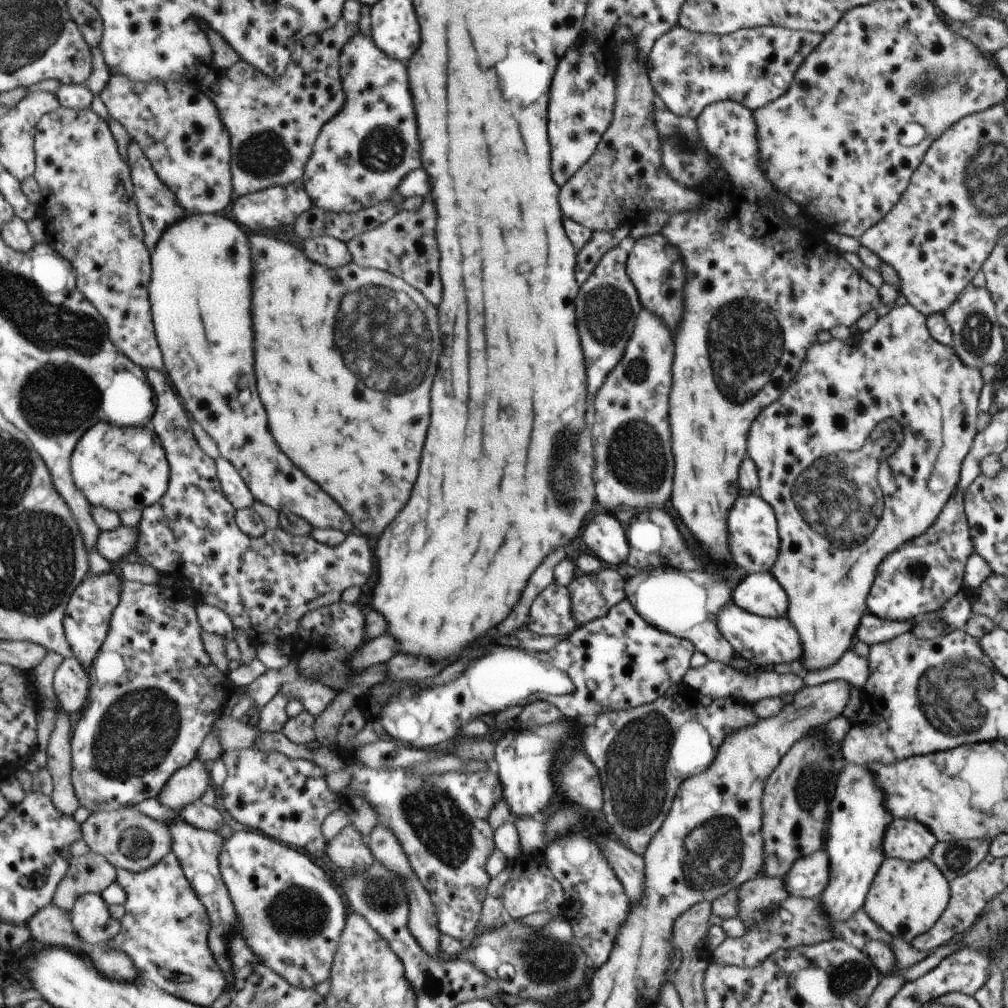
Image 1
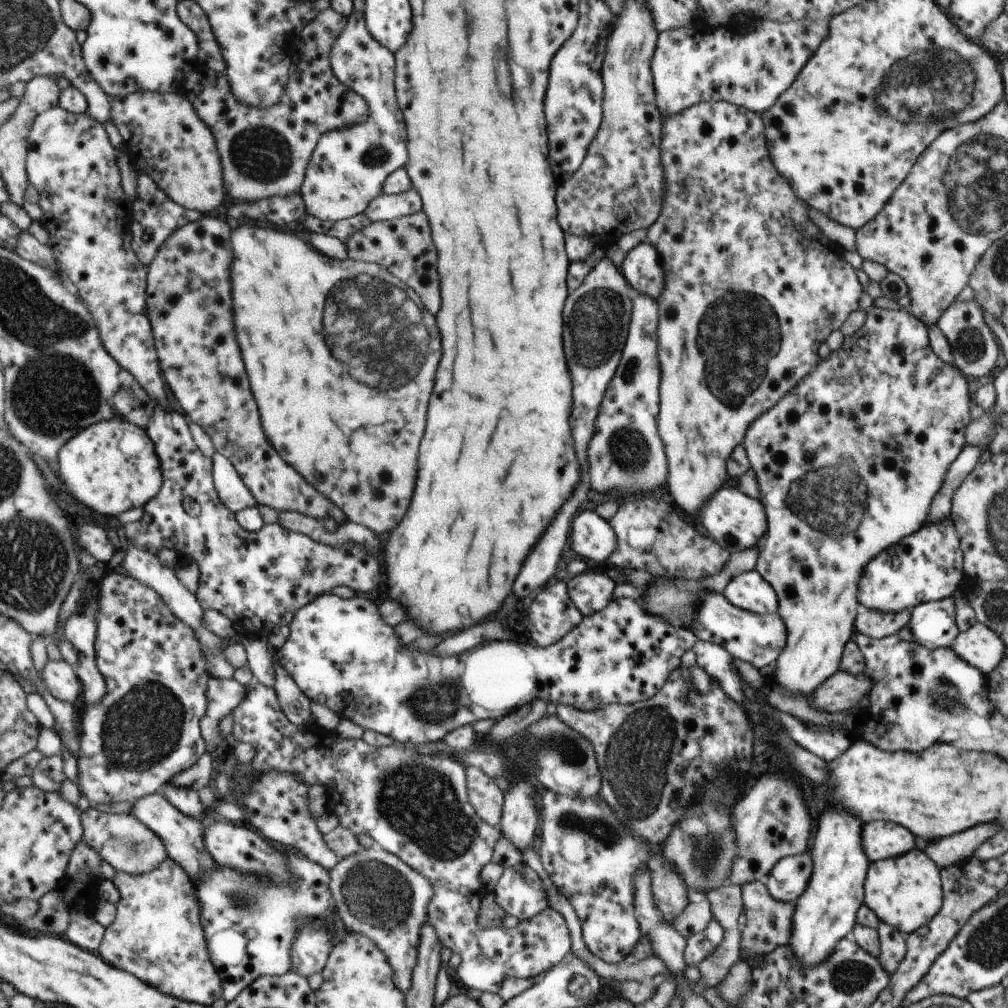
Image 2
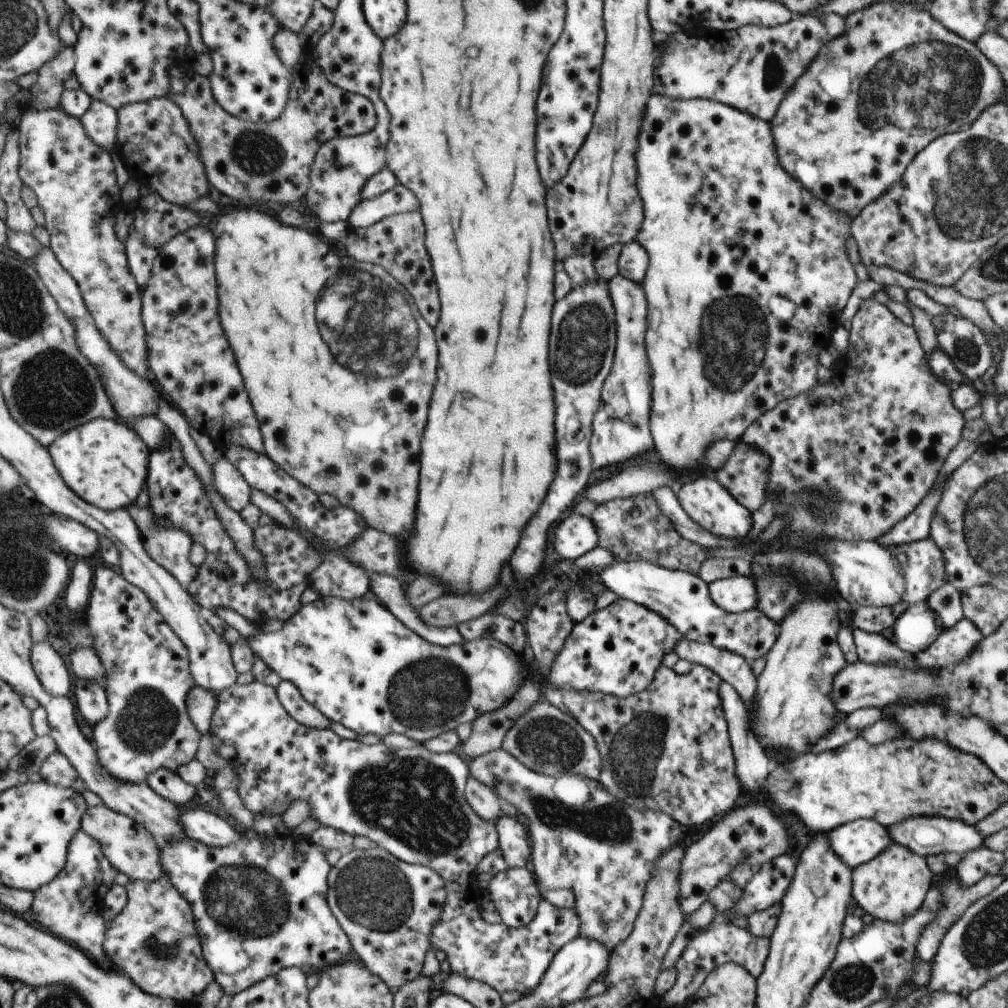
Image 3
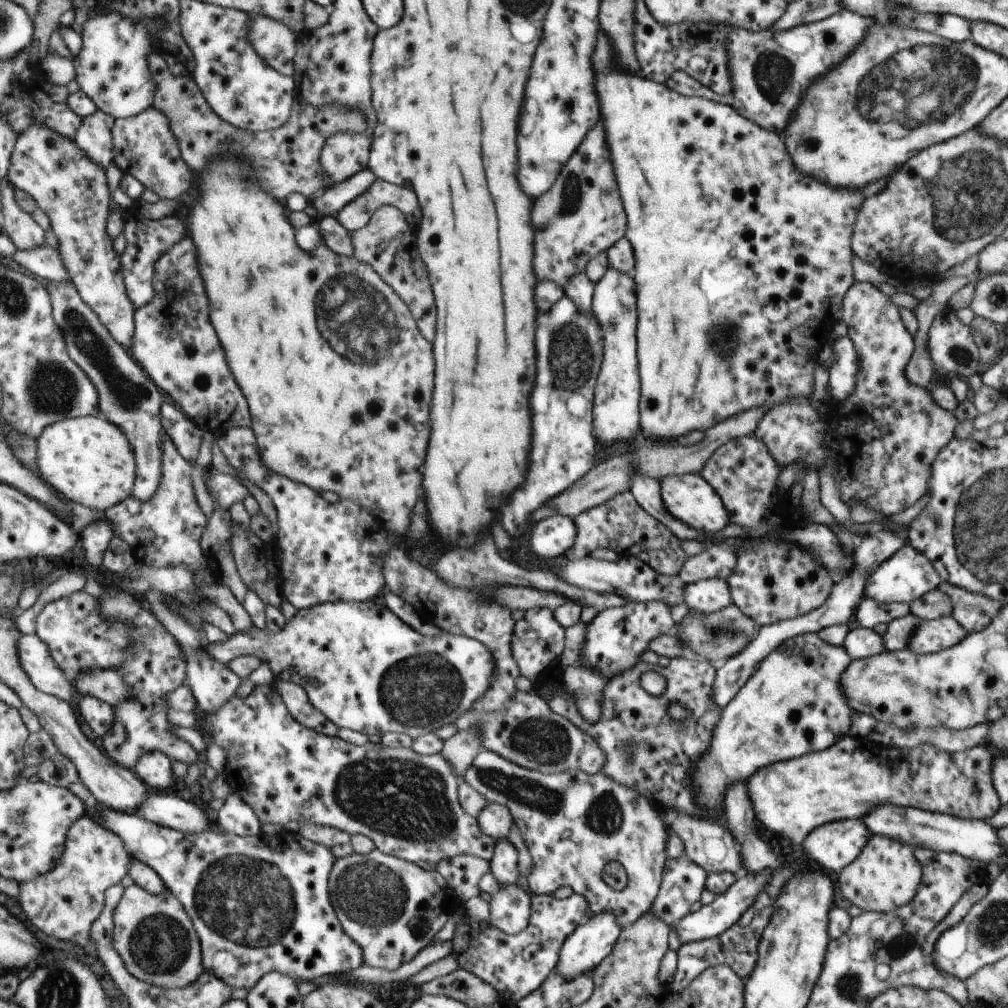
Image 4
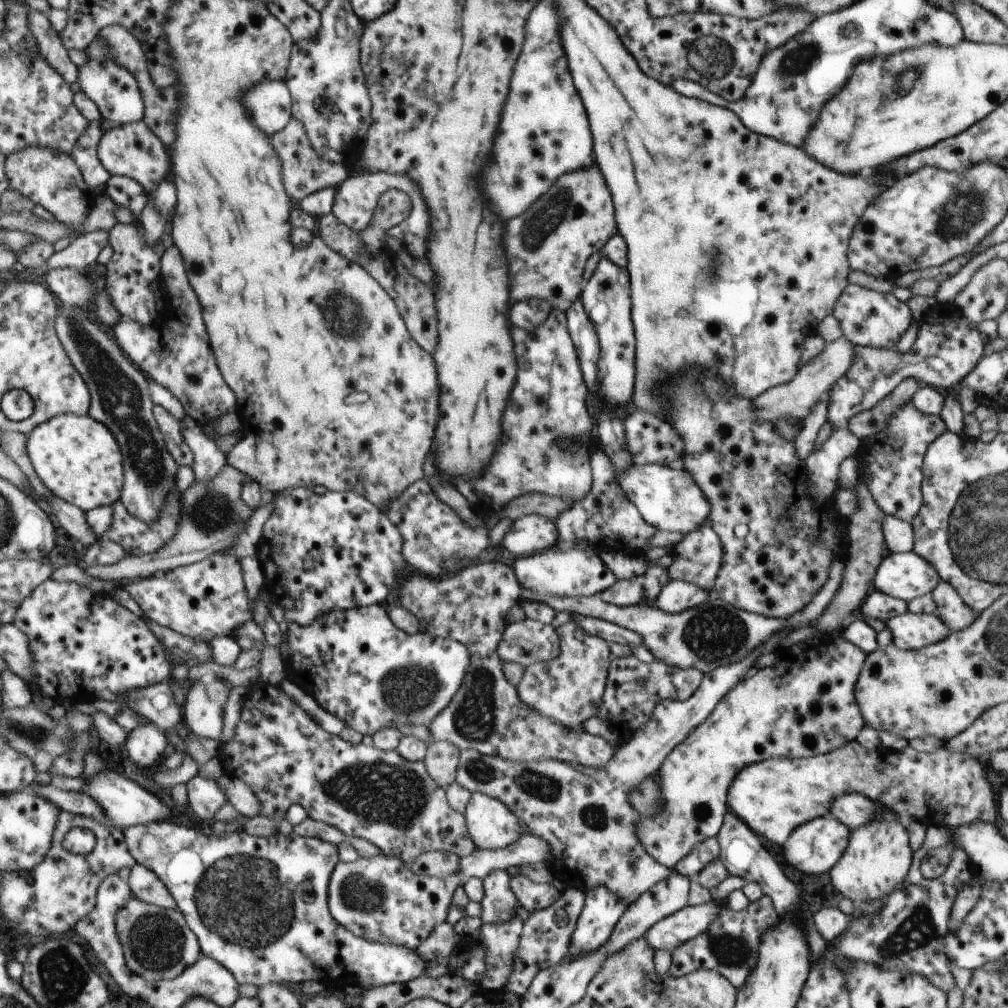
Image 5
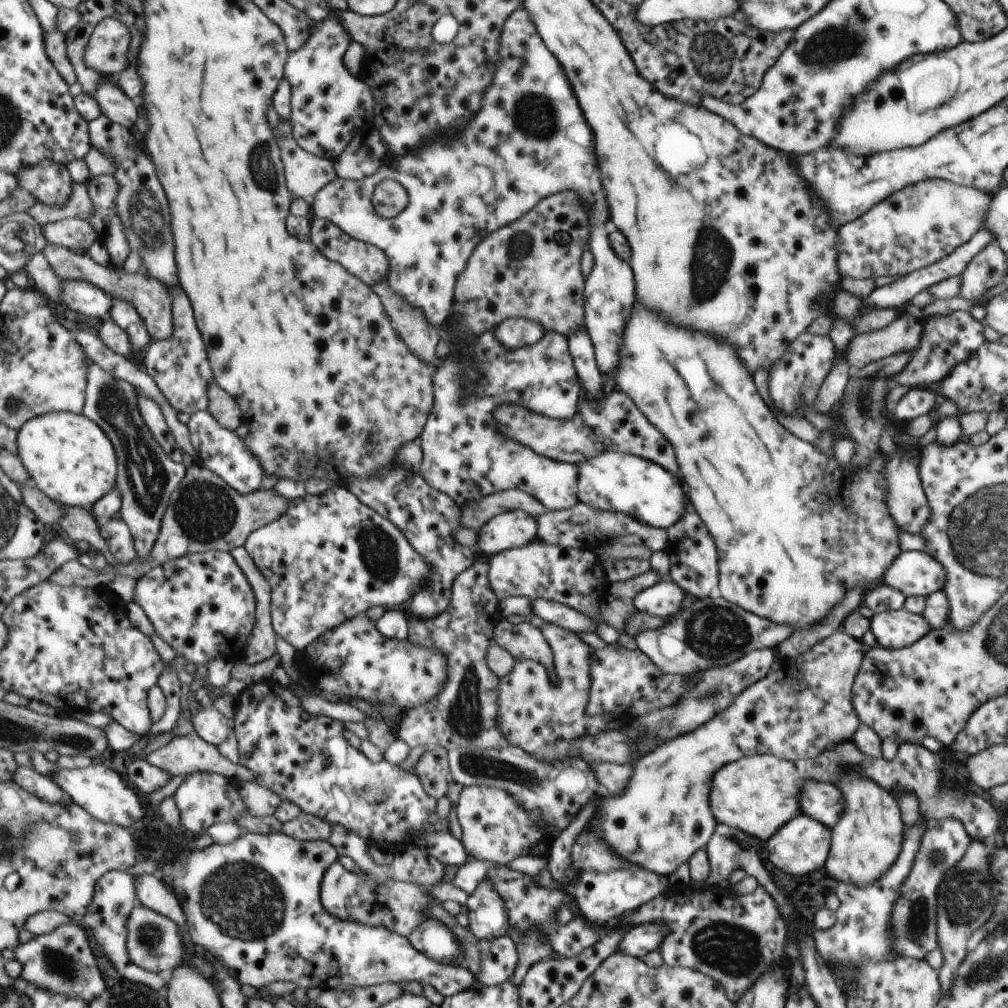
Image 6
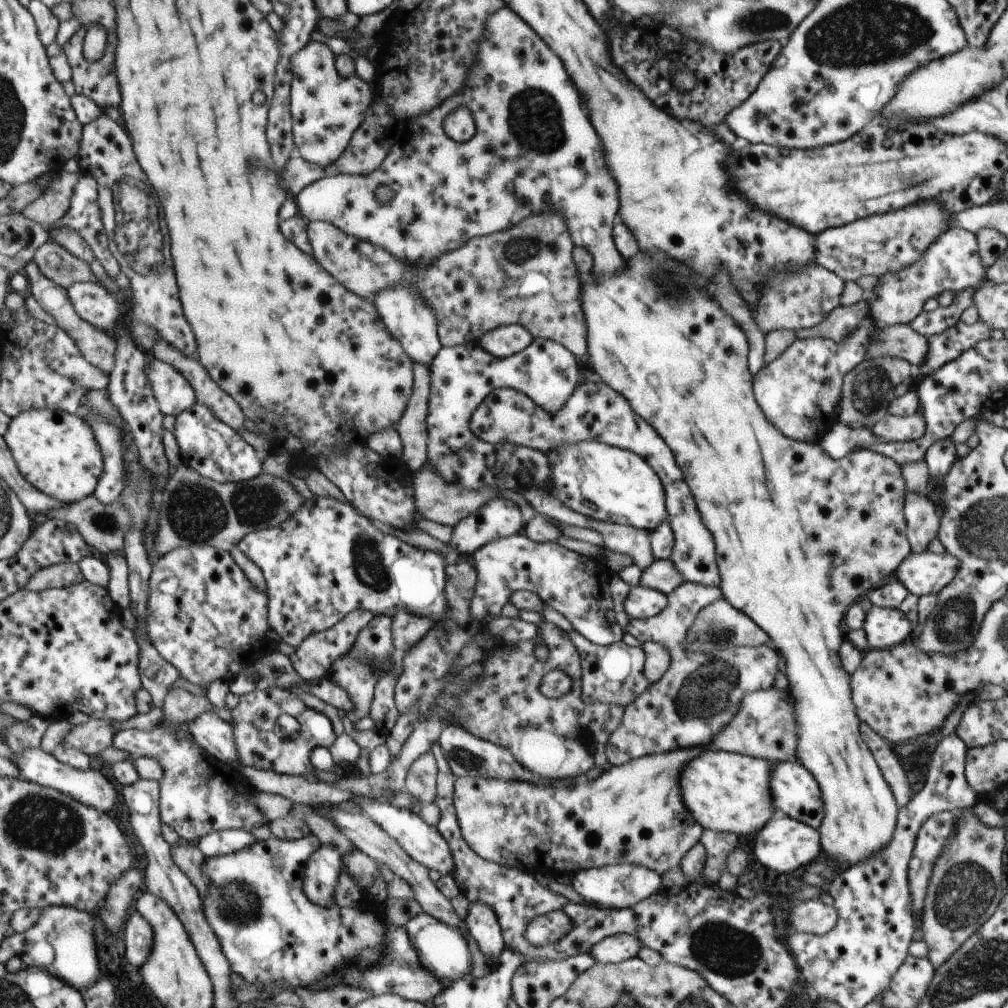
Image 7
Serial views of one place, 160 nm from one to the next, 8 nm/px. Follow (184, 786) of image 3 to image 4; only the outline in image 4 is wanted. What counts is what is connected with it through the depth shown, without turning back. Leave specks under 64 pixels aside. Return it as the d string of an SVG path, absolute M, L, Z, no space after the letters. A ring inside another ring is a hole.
M162 751L146 754L139 761L138 768L134 770L150 788L157 790L169 790L175 784L175 772L173 772L173 758Z

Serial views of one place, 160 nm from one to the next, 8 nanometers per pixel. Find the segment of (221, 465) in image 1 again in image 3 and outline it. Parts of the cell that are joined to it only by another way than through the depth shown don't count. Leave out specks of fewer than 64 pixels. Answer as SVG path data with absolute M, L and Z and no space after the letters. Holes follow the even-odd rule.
M225 454L212 465L212 469L216 489L233 510L241 512L252 503L252 486Z

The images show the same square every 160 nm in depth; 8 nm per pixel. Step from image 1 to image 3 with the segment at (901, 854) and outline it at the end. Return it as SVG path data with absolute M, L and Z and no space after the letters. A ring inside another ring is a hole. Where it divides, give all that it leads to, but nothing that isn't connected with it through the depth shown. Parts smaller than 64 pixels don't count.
M875 819L851 821L827 833L830 847L851 869L883 853L893 840L888 828Z

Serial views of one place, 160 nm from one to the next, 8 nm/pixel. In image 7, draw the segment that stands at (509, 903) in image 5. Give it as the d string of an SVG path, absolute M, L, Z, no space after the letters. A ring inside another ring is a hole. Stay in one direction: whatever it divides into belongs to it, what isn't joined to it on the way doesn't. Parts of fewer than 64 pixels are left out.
M468 903L467 914L463 922L468 934L478 944L483 959L486 960L489 957L497 960L506 947L501 926L492 908L485 903Z

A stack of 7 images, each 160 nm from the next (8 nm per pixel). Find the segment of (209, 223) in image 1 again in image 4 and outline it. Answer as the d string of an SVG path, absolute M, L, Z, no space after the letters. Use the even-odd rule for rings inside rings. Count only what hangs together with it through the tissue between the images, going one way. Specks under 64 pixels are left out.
M183 238L175 243L165 254L160 256L156 264L154 276L155 296L149 304L137 308L136 334L131 355L142 365L146 372L154 379L155 384L171 399L176 406L193 419L204 431L209 431L215 438L224 435L235 427L251 427L254 422L250 411L250 404L242 387L239 386L234 372L226 357L226 350L217 336L217 330L213 328L209 320L209 298L205 292L205 282L199 272L197 264L197 246L193 238ZM169 292L181 292L179 302L169 304ZM171 314L185 314L179 316L179 320L171 326Z

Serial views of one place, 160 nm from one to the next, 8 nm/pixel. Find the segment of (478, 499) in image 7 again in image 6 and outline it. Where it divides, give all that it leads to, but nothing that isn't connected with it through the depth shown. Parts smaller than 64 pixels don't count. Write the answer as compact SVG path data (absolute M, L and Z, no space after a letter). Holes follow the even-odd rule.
M515 489L501 490L485 498L459 505L459 524L463 528L479 529L489 518L509 510L525 511L531 518L537 519L546 509L527 492Z

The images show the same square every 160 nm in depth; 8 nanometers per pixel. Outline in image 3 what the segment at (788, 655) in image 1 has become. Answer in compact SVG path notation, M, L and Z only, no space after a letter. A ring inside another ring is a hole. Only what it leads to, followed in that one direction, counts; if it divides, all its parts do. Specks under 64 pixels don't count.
M644 560L614 561L611 566L603 569L599 578L604 588L611 590L617 597L639 603L662 615L686 641L707 643L728 650L748 662L765 657L781 632L781 624L757 609L740 613L722 610L711 598L707 583L694 574L674 571Z

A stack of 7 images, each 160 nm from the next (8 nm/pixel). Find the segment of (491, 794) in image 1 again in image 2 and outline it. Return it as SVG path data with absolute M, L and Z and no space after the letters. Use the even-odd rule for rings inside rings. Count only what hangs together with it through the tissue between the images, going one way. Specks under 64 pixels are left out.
M255 680L248 685L246 699L234 710L233 736L241 742L255 744L254 766L256 779L269 769L282 773L298 774L309 786L325 785L331 793L334 814L340 818L340 824L357 834L369 834L375 843L392 855L402 859L407 866L423 875L433 887L433 896L427 905L426 918L435 930L441 946L451 949L461 961L455 968L456 974L467 986L482 993L496 993L505 977L535 978L547 969L555 966L570 950L570 936L565 919L551 907L545 907L530 919L519 921L513 928L480 929L475 924L481 900L479 879L481 870L491 861L494 845L501 831L490 827L477 815L469 794L465 789L464 765L451 758L448 753L419 754L411 745L393 744L390 747L378 747L361 739L340 739L335 734L311 734L304 727L297 726L287 718L279 702L278 692Z

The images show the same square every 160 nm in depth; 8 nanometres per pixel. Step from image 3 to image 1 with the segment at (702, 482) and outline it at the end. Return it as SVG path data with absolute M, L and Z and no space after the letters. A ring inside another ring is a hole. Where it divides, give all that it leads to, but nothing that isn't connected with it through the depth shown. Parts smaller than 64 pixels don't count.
M746 493L736 499L730 512L728 513L728 547L733 564L737 568L745 570L746 574L769 573L774 566L774 562L779 558L780 538L778 534L777 518L770 503L765 502L755 493Z

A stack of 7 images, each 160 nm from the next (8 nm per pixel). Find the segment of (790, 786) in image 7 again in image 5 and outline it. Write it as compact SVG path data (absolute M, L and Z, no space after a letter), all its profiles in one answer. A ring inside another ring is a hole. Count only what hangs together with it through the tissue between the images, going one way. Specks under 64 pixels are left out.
M849 793L834 799L829 813L853 831L854 828L870 823L877 812L876 801L863 795Z

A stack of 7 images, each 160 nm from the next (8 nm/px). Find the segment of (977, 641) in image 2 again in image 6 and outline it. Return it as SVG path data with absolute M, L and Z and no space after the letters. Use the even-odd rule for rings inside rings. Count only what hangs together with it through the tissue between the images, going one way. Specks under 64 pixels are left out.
M904 609L873 614L868 621L869 631L877 644L891 649L914 645L930 630L923 616Z

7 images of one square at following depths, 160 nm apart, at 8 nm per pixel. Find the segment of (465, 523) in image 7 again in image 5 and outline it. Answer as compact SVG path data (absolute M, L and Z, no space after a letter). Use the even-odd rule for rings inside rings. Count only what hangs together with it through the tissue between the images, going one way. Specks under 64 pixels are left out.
M531 513L513 521L501 545L507 559L514 559L549 549L558 540L556 524L543 515Z

